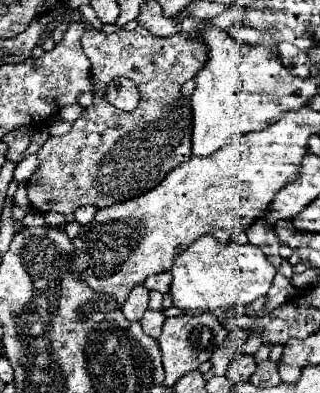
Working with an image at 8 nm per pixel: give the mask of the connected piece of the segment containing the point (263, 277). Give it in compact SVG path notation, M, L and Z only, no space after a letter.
M206 234L194 240L174 258L174 266L170 272L170 294L176 308L186 312L214 312L216 308L234 306L234 302L252 302L264 296L272 284L276 268L258 246L232 242L220 246L210 234Z

